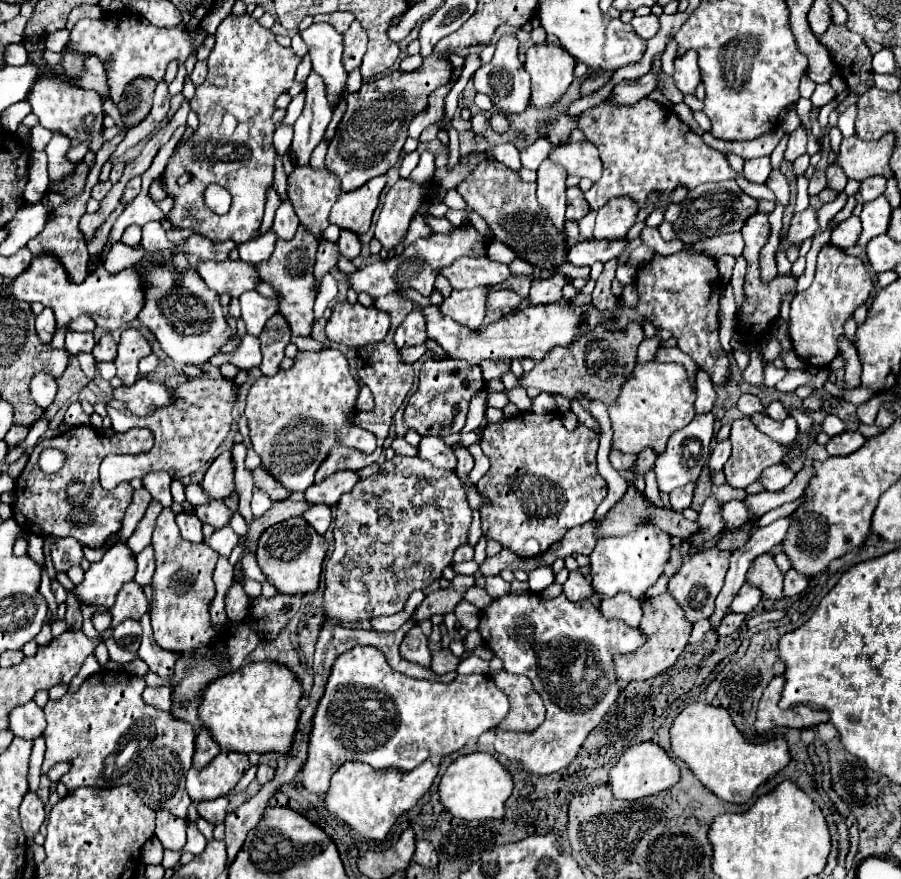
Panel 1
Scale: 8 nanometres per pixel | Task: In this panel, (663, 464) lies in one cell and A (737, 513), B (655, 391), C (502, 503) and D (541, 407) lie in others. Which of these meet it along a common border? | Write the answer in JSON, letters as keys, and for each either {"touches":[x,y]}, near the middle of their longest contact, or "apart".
{"A":"apart","B":{"touches":[675,432]},"C":"apart","D":"apart"}

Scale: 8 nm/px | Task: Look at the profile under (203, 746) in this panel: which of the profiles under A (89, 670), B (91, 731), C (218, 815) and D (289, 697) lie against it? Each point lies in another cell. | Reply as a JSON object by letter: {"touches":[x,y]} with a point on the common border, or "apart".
{"A":"apart","B":{"touches":[194,748]},"C":"apart","D":{"touches":[213,737]}}

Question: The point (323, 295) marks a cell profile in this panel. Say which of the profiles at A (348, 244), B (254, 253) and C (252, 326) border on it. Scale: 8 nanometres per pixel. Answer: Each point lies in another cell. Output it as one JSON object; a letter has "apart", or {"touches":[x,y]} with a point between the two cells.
{"A":"apart","B":"apart","C":"apart"}

